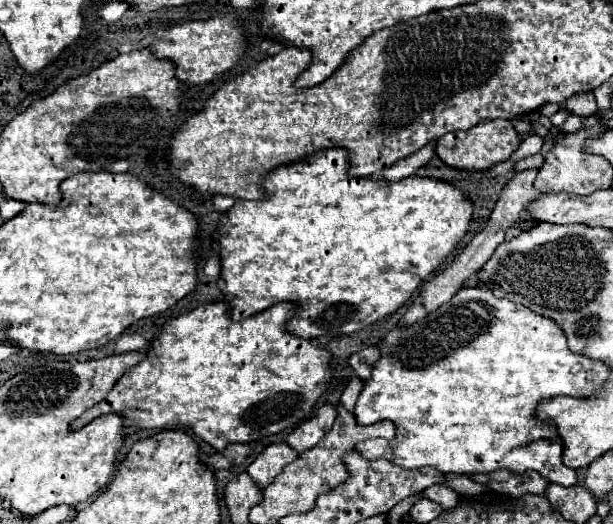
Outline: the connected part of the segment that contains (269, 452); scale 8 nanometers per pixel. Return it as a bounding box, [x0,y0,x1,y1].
[248,443,298,491]

